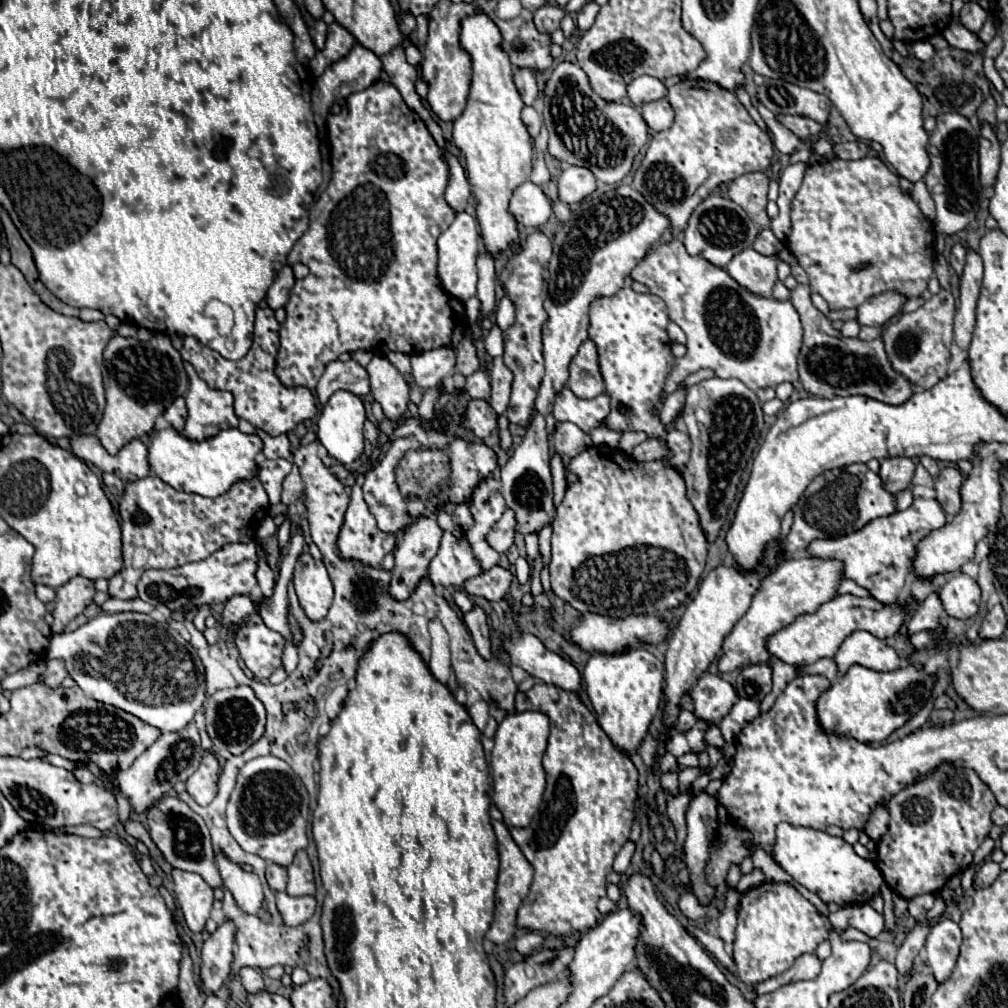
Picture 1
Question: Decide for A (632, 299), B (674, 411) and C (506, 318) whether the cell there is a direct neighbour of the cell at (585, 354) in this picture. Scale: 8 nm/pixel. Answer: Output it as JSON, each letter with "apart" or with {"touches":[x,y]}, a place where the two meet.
{"A":{"touches":[598,363]},"B":"apart","C":"apart"}

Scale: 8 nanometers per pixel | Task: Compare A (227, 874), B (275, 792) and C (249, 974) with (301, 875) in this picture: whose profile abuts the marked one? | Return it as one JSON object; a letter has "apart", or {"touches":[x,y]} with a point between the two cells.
{"A":"apart","B":{"touches":[294,855]},"C":"apart"}

